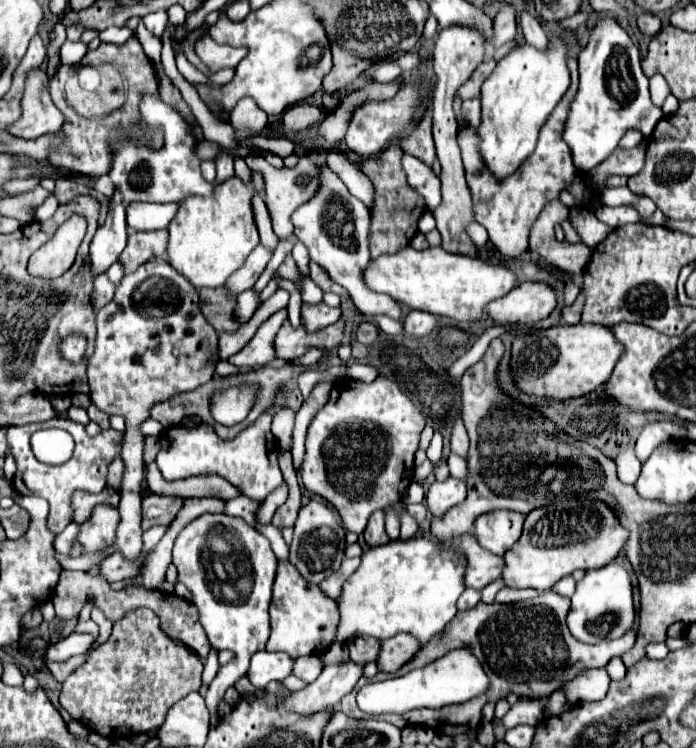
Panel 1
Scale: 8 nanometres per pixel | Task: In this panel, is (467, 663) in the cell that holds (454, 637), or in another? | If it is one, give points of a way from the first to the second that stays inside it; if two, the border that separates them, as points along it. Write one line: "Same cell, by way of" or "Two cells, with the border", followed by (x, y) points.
Two cells, with the border (442, 657), (450, 651), (468, 648), (476, 656), (476, 659), (482, 663), (482, 667), (486, 671)

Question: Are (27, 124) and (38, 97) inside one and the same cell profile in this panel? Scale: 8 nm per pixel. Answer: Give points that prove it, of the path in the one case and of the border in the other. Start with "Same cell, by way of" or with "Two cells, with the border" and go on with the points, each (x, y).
Same cell, by way of (31, 110)

